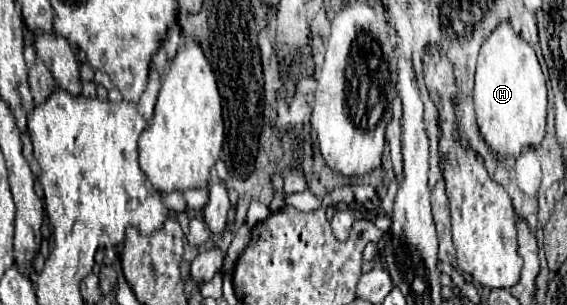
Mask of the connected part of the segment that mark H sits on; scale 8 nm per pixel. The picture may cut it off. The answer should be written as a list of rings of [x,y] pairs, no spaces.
[[[508,20],[500,22],[486,38],[476,62],[474,104],[480,134],[494,154],[516,158],[524,146],[536,146],[544,138],[546,126],[546,80],[534,48],[512,30]]]

